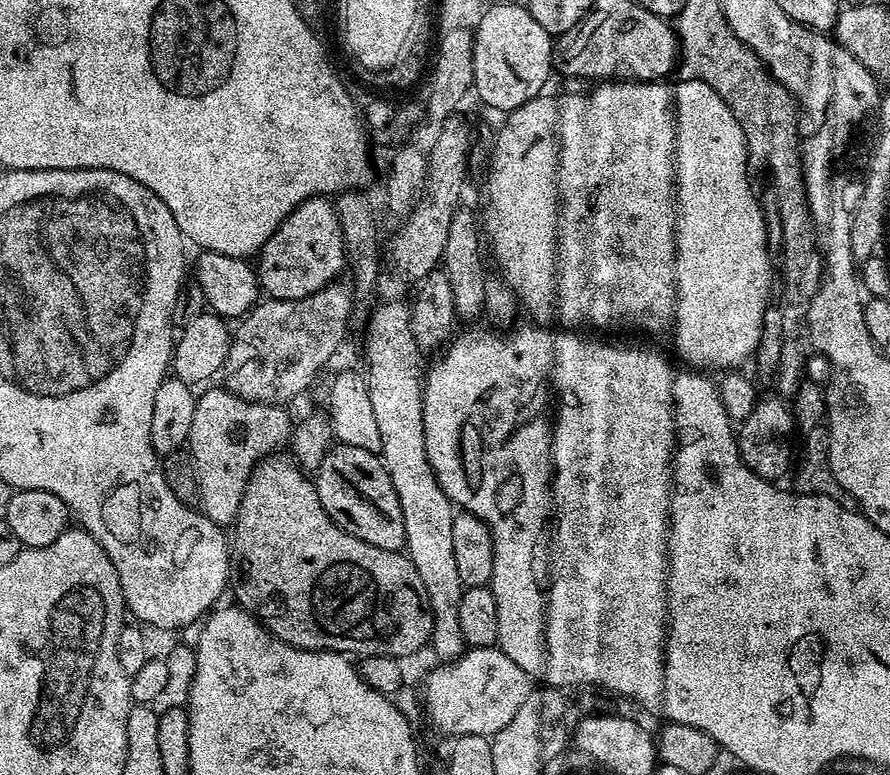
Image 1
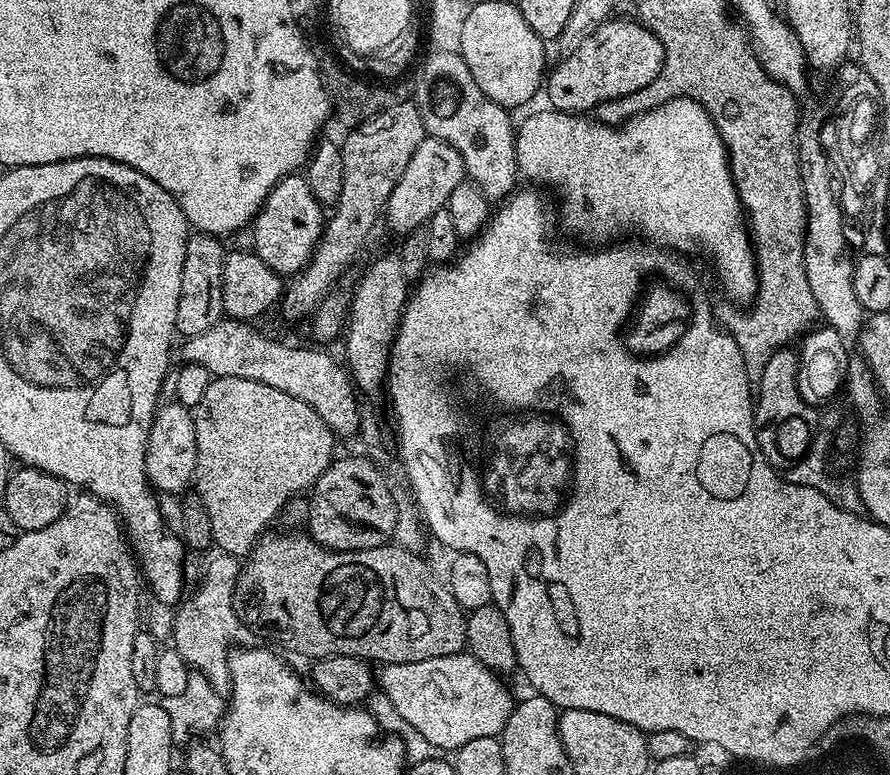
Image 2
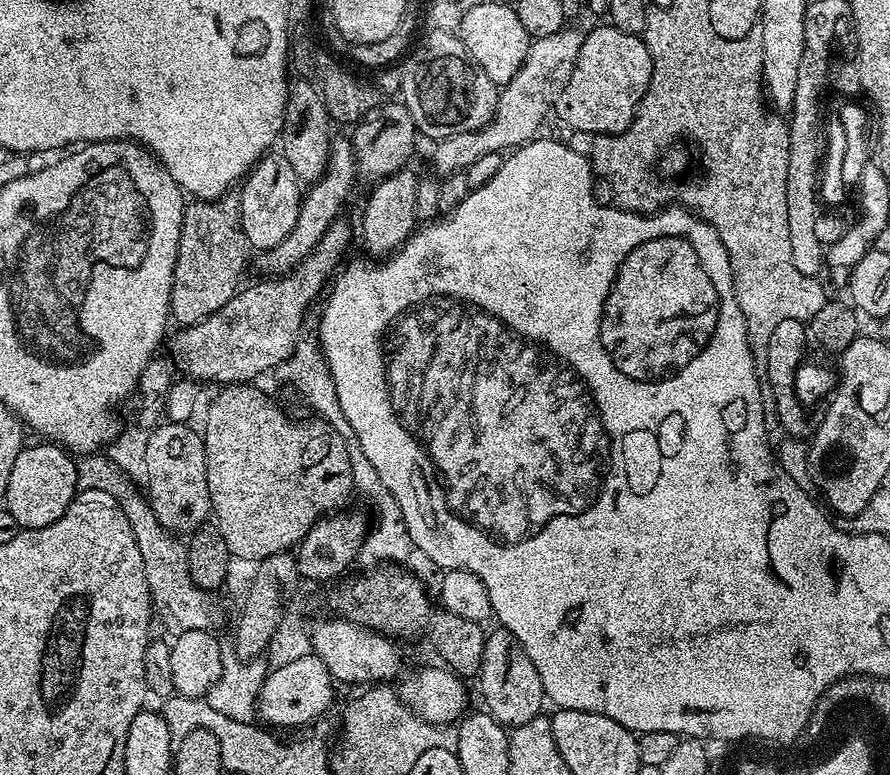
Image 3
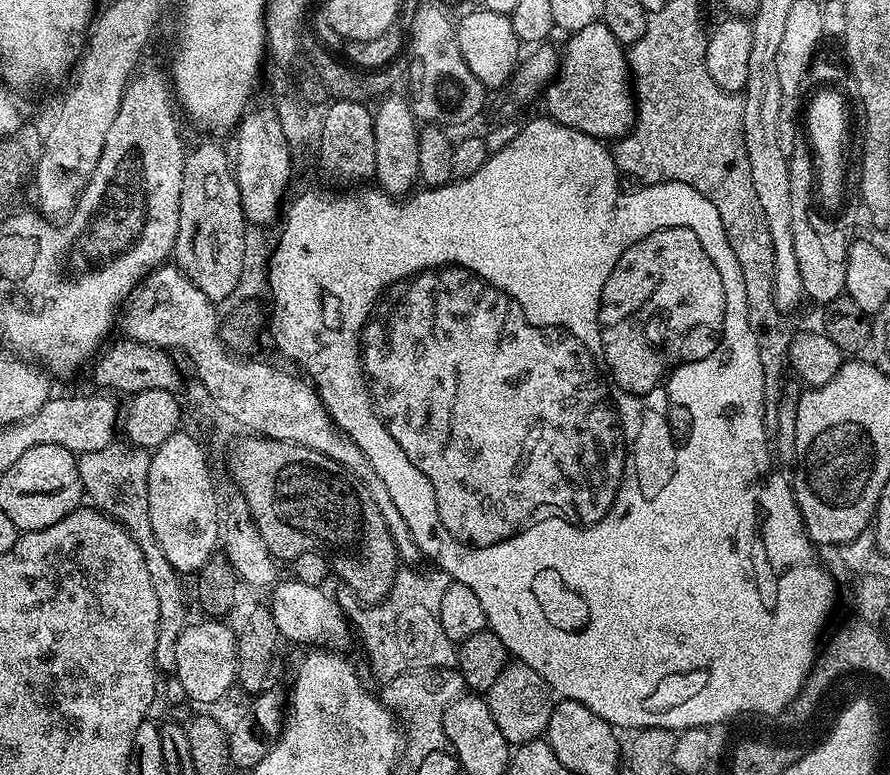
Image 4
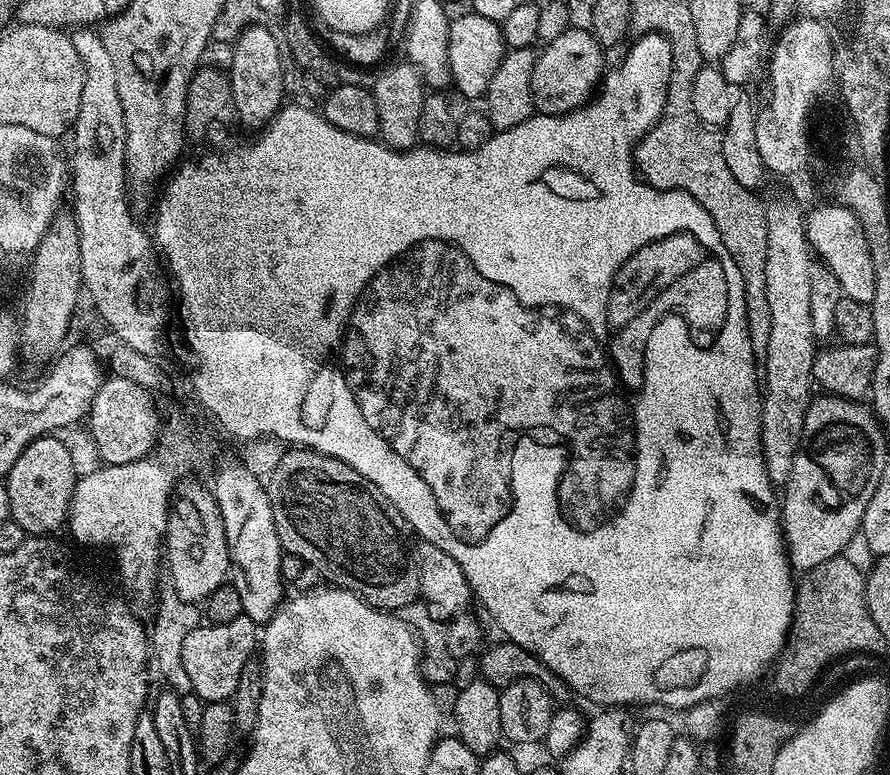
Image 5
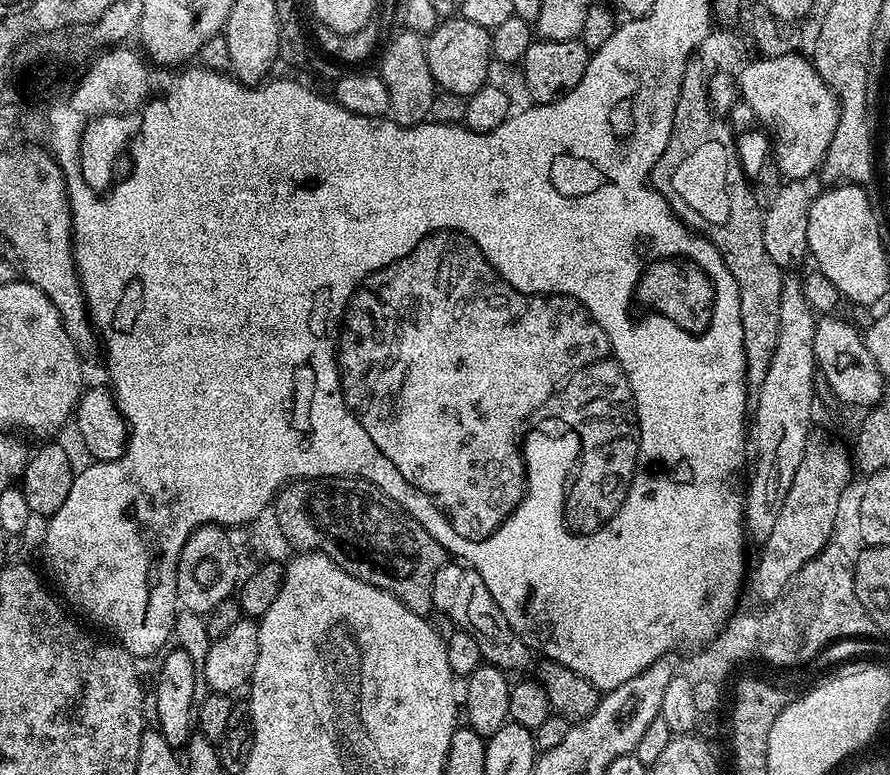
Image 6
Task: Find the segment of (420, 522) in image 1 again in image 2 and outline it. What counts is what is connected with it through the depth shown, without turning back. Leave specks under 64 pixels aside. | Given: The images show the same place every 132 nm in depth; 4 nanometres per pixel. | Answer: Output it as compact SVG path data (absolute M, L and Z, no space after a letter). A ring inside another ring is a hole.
M399 255L380 256L360 276L352 292L352 305L346 308L346 335L344 356L352 383L361 393L376 392L385 387L388 378L388 357L392 351L392 339L400 324L400 315L408 303L410 282L402 274Z

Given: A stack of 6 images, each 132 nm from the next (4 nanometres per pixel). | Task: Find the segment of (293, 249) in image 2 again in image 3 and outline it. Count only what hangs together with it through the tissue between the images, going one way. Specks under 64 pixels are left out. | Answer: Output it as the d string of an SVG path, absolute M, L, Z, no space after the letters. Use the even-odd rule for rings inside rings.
M265 154L260 157L252 171L244 177L240 192L240 216L238 223L248 239L248 247L252 250L273 248L282 242L294 230L294 222L298 222L300 201L302 199L302 183L294 174L294 169L281 154Z

